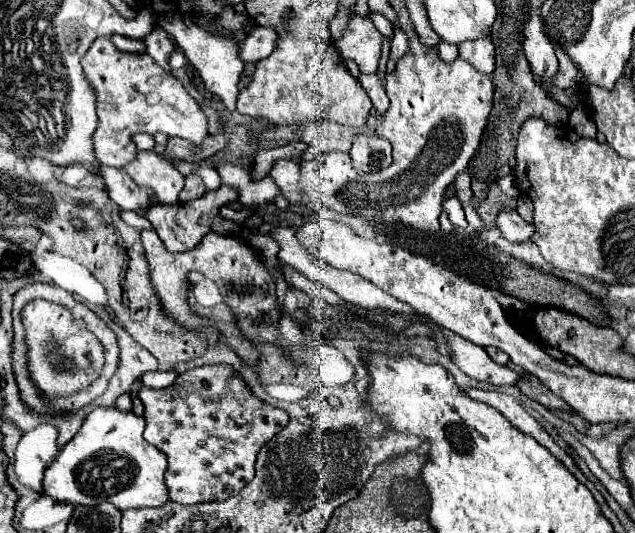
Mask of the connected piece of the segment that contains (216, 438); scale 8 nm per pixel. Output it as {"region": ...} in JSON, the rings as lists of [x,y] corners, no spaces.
{"region":[[[220,365],[186,371],[166,389],[142,387],[146,429],[144,437],[168,457],[166,489],[172,501],[190,505],[222,501],[238,493],[252,477],[258,451],[288,423],[284,409],[258,399],[232,369],[230,377],[218,377]]]}

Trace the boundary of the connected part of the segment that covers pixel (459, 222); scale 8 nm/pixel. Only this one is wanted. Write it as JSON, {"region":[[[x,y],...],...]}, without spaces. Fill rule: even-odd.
{"region":[[[450,197],[450,199],[444,199],[442,201],[442,209],[446,211],[450,223],[456,227],[456,229],[466,229],[466,217],[464,217],[464,211],[462,211],[462,205],[456,197]]]}

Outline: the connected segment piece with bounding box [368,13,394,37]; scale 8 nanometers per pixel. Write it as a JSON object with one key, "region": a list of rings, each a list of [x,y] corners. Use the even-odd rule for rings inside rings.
{"region":[[[370,13],[368,17],[372,19],[374,27],[376,27],[382,35],[386,35],[386,37],[392,37],[392,35],[394,35],[394,27],[392,27],[392,23],[390,23],[384,15],[380,15],[380,13]]]}

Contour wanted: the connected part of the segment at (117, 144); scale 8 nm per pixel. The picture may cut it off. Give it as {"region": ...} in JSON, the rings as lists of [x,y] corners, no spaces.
{"region":[[[98,37],[86,55],[82,57],[82,69],[88,79],[88,83],[94,87],[96,93],[96,111],[98,111],[98,129],[92,135],[94,141],[94,157],[108,167],[122,168],[132,161],[132,135],[136,133],[170,133],[172,137],[182,137],[190,143],[202,143],[202,139],[208,135],[206,129],[206,117],[200,109],[200,105],[194,101],[194,97],[188,95],[188,91],[182,87],[182,83],[162,73],[154,59],[148,53],[136,55],[136,53],[124,53],[118,51],[116,45],[108,37]]]}

